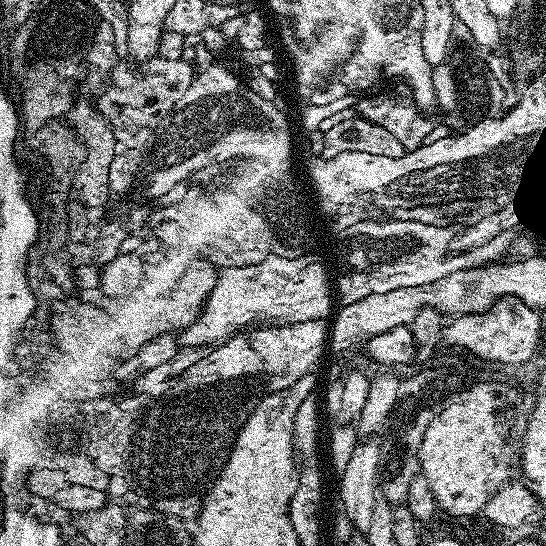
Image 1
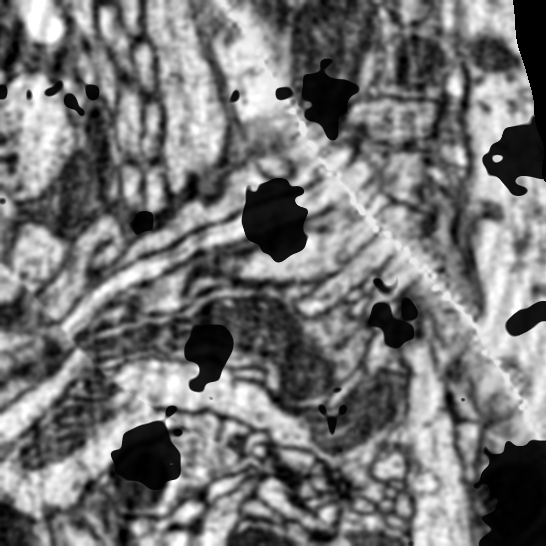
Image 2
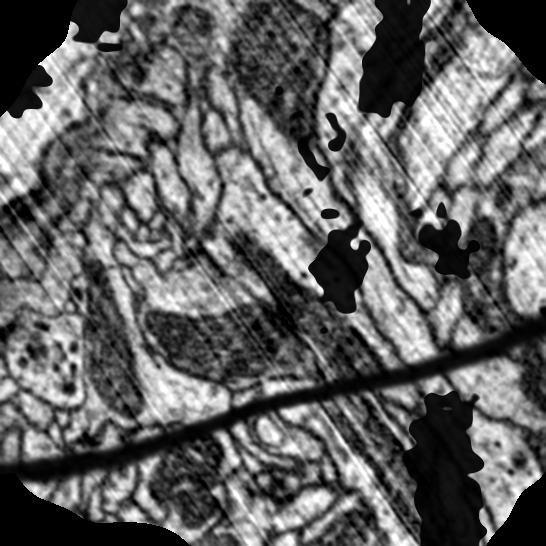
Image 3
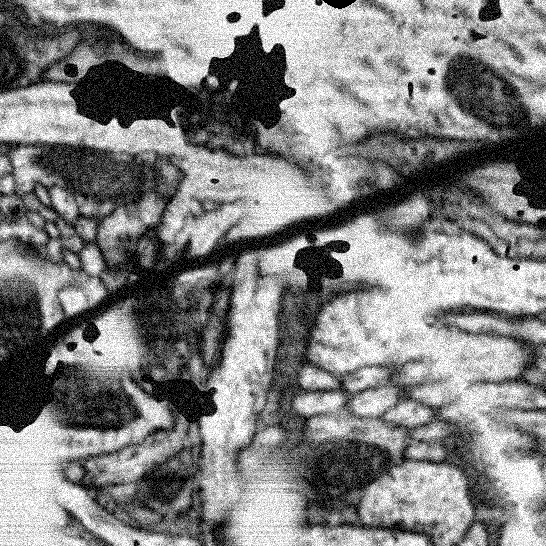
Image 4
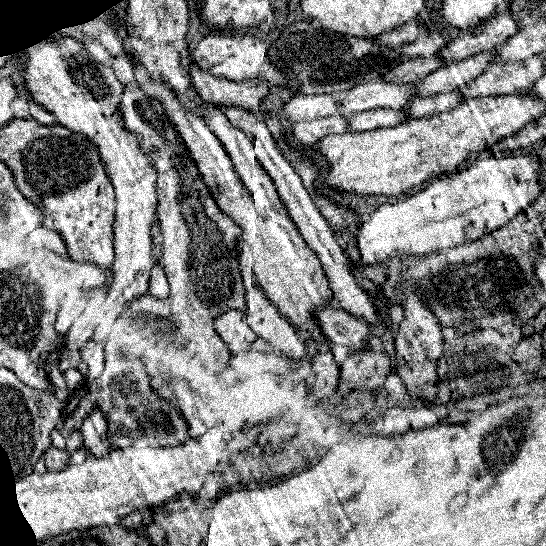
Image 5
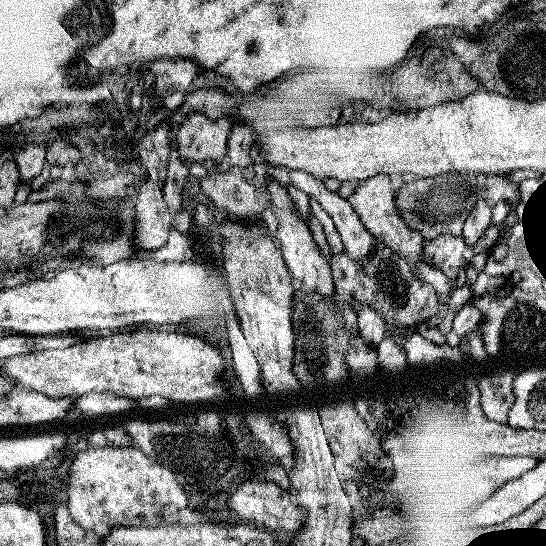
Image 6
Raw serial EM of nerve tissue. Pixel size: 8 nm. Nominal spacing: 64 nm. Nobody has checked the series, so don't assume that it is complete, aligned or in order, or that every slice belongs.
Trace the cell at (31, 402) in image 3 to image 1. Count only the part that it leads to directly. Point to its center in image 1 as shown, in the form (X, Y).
(170, 46)

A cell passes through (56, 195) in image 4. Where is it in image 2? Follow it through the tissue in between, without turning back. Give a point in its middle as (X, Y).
(394, 467)

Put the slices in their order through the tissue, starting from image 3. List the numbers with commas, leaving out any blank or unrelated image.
3, 1, 2, 5, 6, 4

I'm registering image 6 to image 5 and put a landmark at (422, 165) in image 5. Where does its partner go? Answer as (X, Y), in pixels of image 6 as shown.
(113, 346)

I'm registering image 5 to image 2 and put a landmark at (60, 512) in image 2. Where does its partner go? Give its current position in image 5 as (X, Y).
(13, 88)

